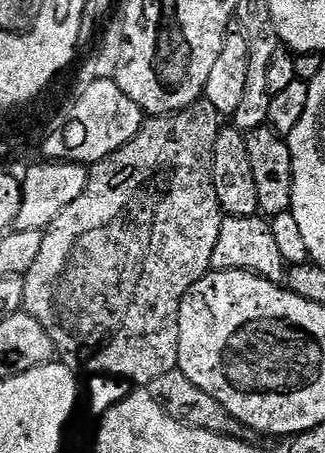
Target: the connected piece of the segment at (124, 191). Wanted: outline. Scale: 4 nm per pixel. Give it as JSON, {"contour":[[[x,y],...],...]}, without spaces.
{"contour":[[[199,99],[195,105],[173,115],[151,116],[129,143],[89,170],[80,199],[68,203],[68,207],[64,207],[64,211],[60,211],[60,215],[56,215],[54,222],[44,230],[40,255],[36,255],[36,263],[32,263],[24,275],[24,309],[40,323],[40,327],[44,327],[44,331],[48,331],[61,364],[75,371],[124,375],[138,387],[149,387],[156,379],[160,379],[160,375],[168,375],[168,371],[178,368],[180,303],[190,288],[211,272],[212,251],[216,248],[216,238],[220,235],[224,216],[216,199],[216,187],[212,179],[212,151],[216,147],[216,135],[220,128],[218,121],[220,115],[216,107],[212,107],[212,103],[205,99]]]}

